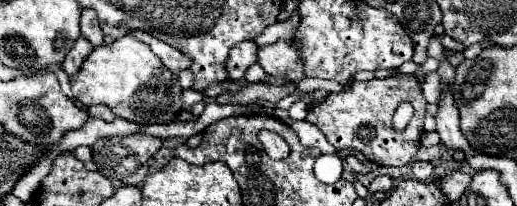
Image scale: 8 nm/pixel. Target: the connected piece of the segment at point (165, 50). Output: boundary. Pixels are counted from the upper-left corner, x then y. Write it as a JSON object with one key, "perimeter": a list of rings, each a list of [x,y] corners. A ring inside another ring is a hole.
{"perimeter":[[[133,31],[131,35],[137,37],[137,39],[141,39],[143,43],[147,43],[147,45],[151,47],[151,51],[163,61],[163,65],[169,67],[173,73],[179,73],[179,71],[191,67],[191,57],[179,53],[179,49],[173,49],[171,45],[165,45],[165,43],[161,43],[159,39],[149,37],[149,35],[143,33],[143,31]]]}

